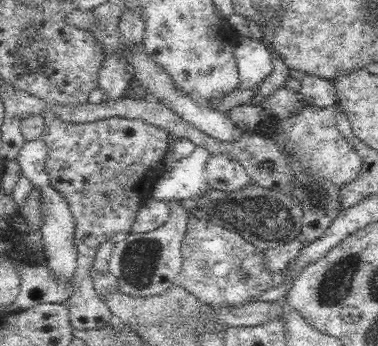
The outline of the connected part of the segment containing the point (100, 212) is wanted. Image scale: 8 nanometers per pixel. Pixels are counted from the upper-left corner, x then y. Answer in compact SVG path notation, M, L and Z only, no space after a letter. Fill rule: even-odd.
M44 108L41 115L45 121L41 138L49 148L45 170L50 185L68 202L70 213L75 221L73 238L77 247L77 266L71 279L73 293L64 305L68 308L69 321L73 328L98 330L106 327L114 316L107 303L101 301L95 293L92 276L90 276L92 263L96 259L98 247L104 241L108 241L116 233L131 232L132 225L136 221L136 213L150 192L151 182L158 173L164 171L162 164L167 155L169 132L141 119L126 117L114 116L93 122L74 123L60 118L50 108Z

